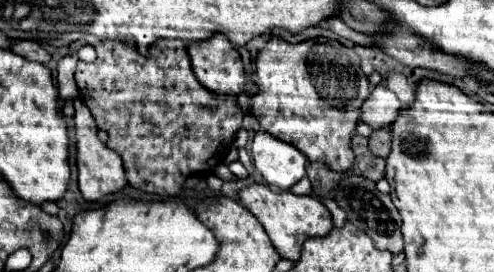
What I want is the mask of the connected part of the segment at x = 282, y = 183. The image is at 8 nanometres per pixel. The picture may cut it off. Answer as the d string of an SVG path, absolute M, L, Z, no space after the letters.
M258 132L254 136L252 160L262 178L278 190L290 190L296 182L300 182L308 164L306 156L298 148L266 132Z

